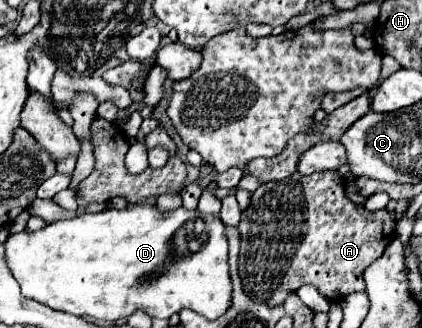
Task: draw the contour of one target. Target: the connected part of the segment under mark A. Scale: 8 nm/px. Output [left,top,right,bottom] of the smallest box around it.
[238,170,396,306]

